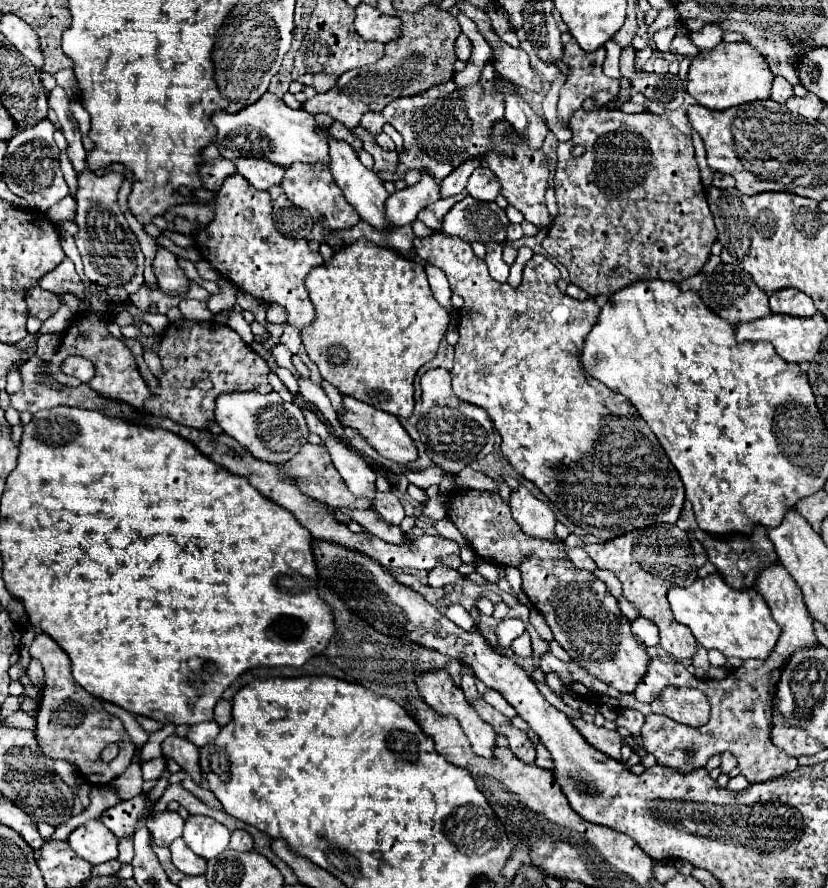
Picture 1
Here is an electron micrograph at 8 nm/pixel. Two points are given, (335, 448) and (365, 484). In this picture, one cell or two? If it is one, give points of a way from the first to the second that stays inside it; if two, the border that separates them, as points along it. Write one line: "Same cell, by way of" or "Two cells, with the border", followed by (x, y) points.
Same cell, by way of (352, 475)

